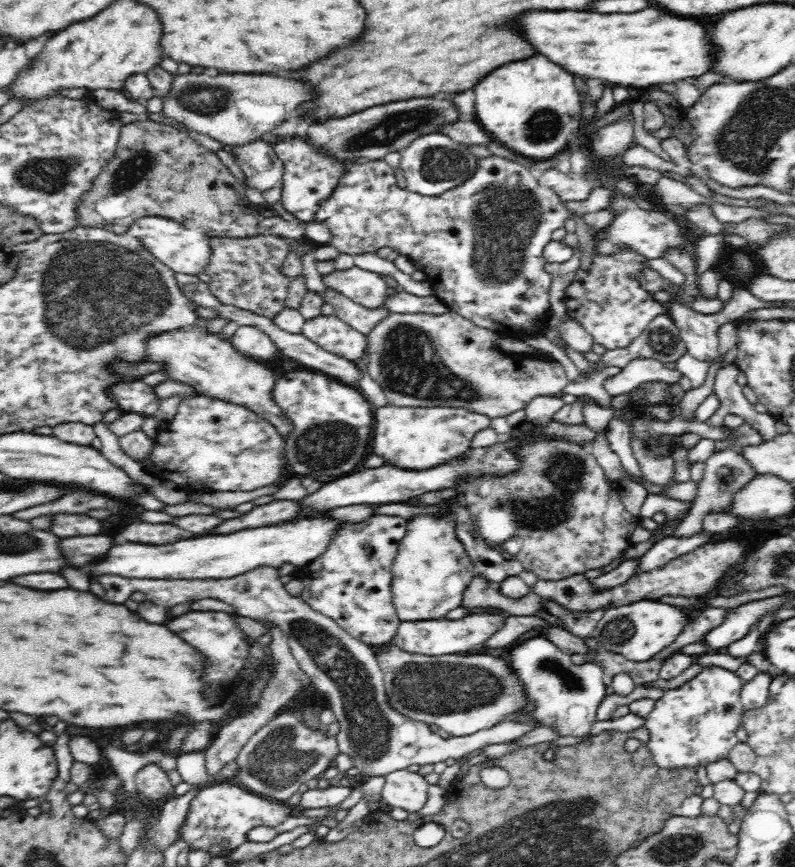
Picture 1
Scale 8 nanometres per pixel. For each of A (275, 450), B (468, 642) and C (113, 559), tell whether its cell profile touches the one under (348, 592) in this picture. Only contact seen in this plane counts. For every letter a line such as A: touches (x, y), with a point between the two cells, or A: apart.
A: apart
B: touches (396, 631)
C: touches (325, 546)

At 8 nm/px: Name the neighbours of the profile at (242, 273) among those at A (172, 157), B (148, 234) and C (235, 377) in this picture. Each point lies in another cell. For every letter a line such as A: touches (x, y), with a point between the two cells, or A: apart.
A: touches (236, 236)
B: touches (210, 254)
C: apart

